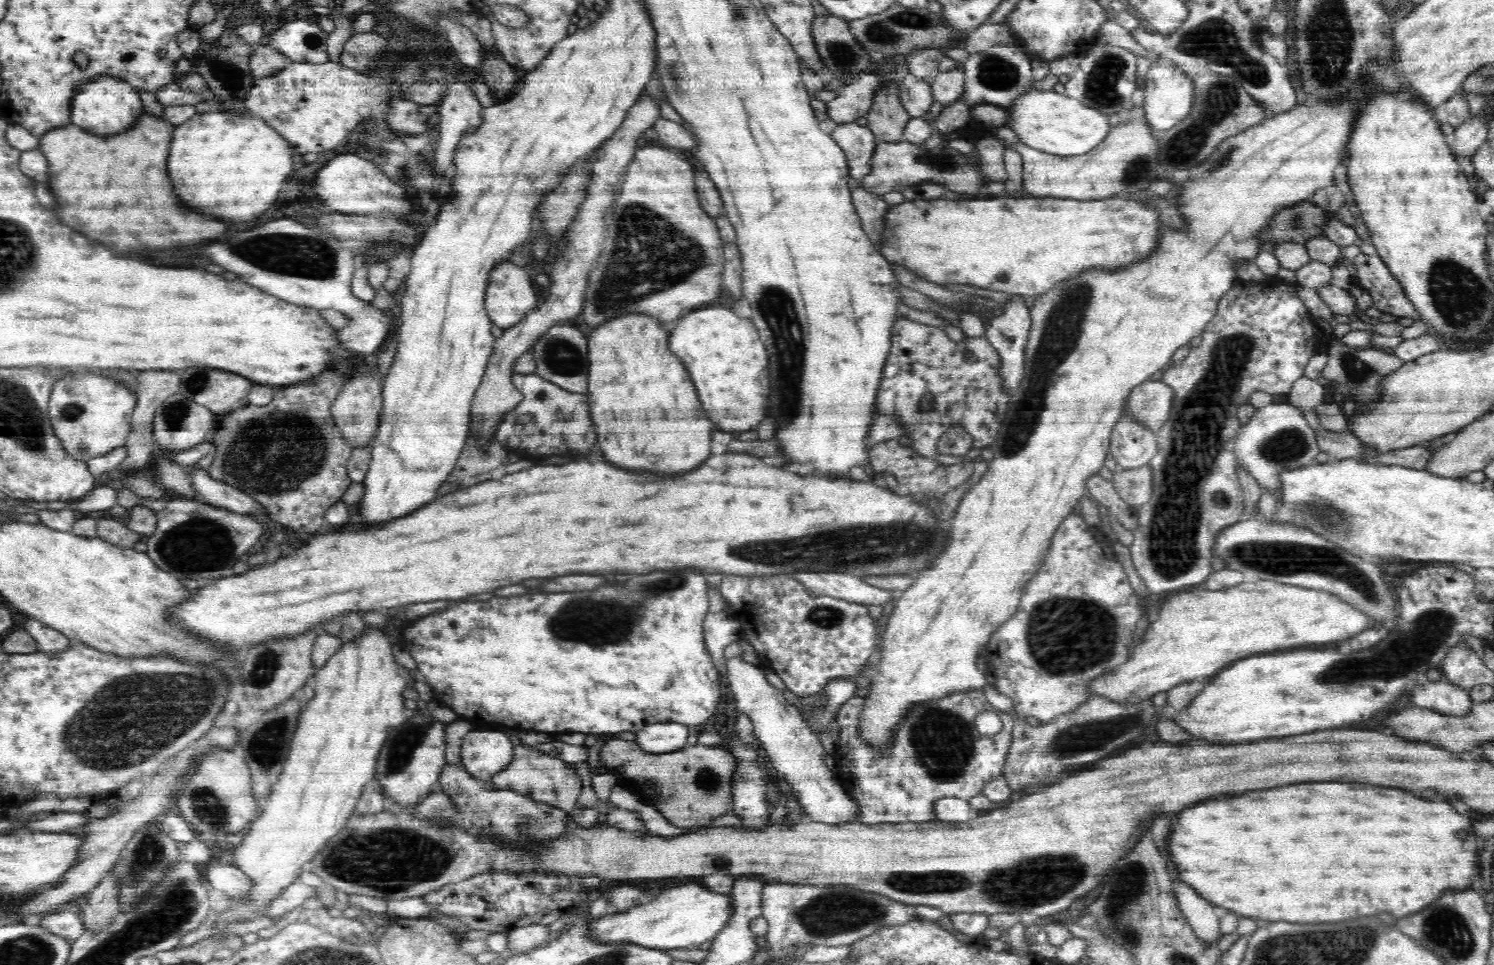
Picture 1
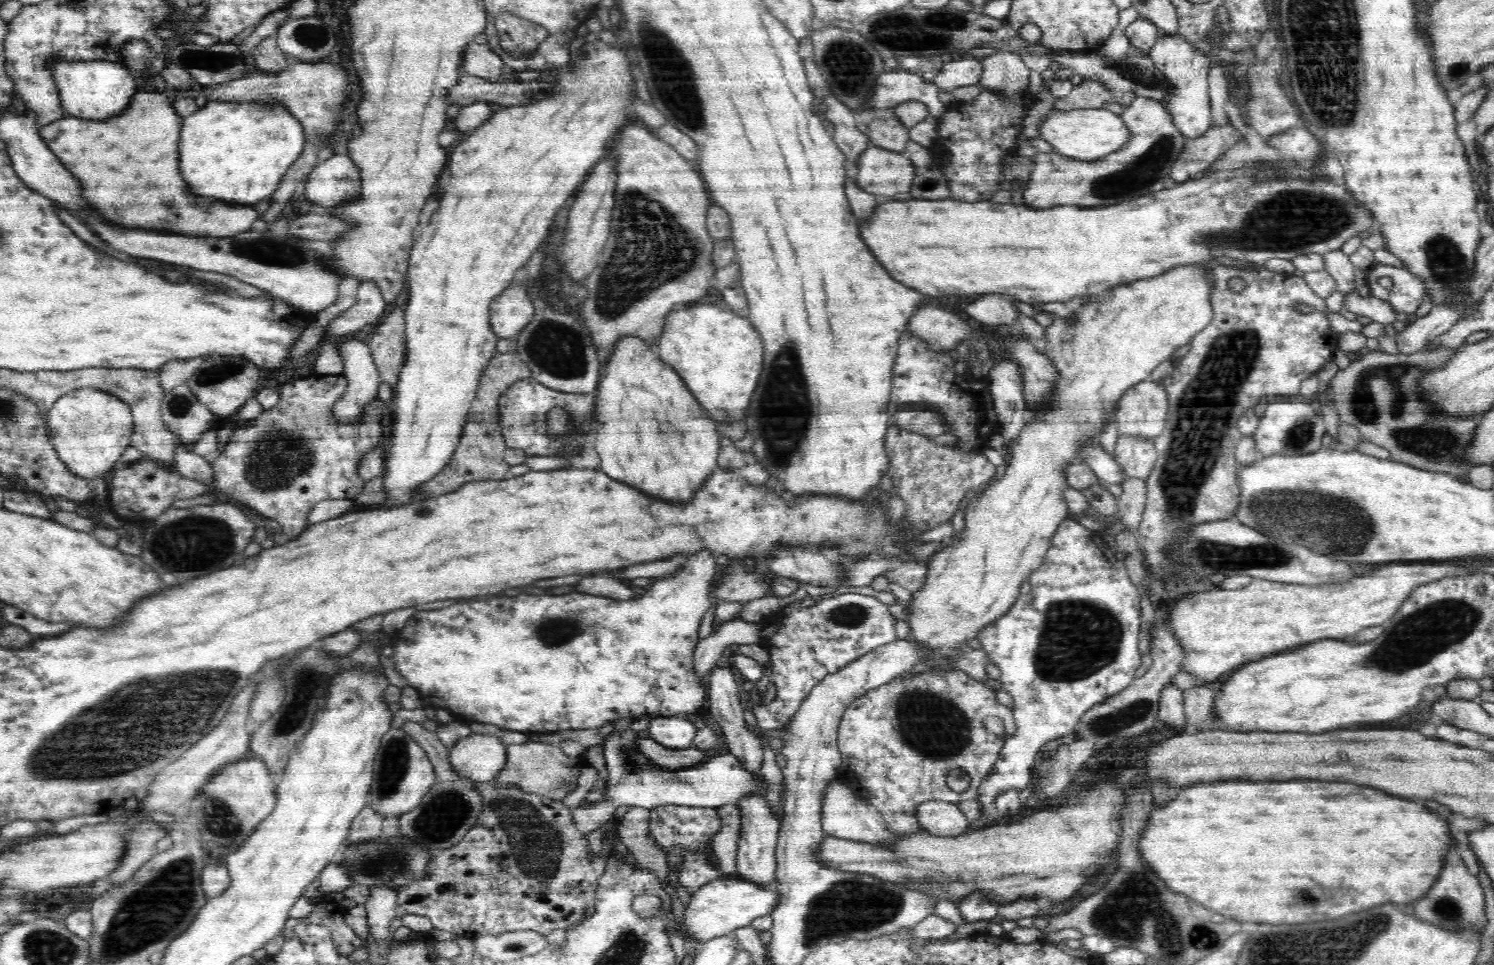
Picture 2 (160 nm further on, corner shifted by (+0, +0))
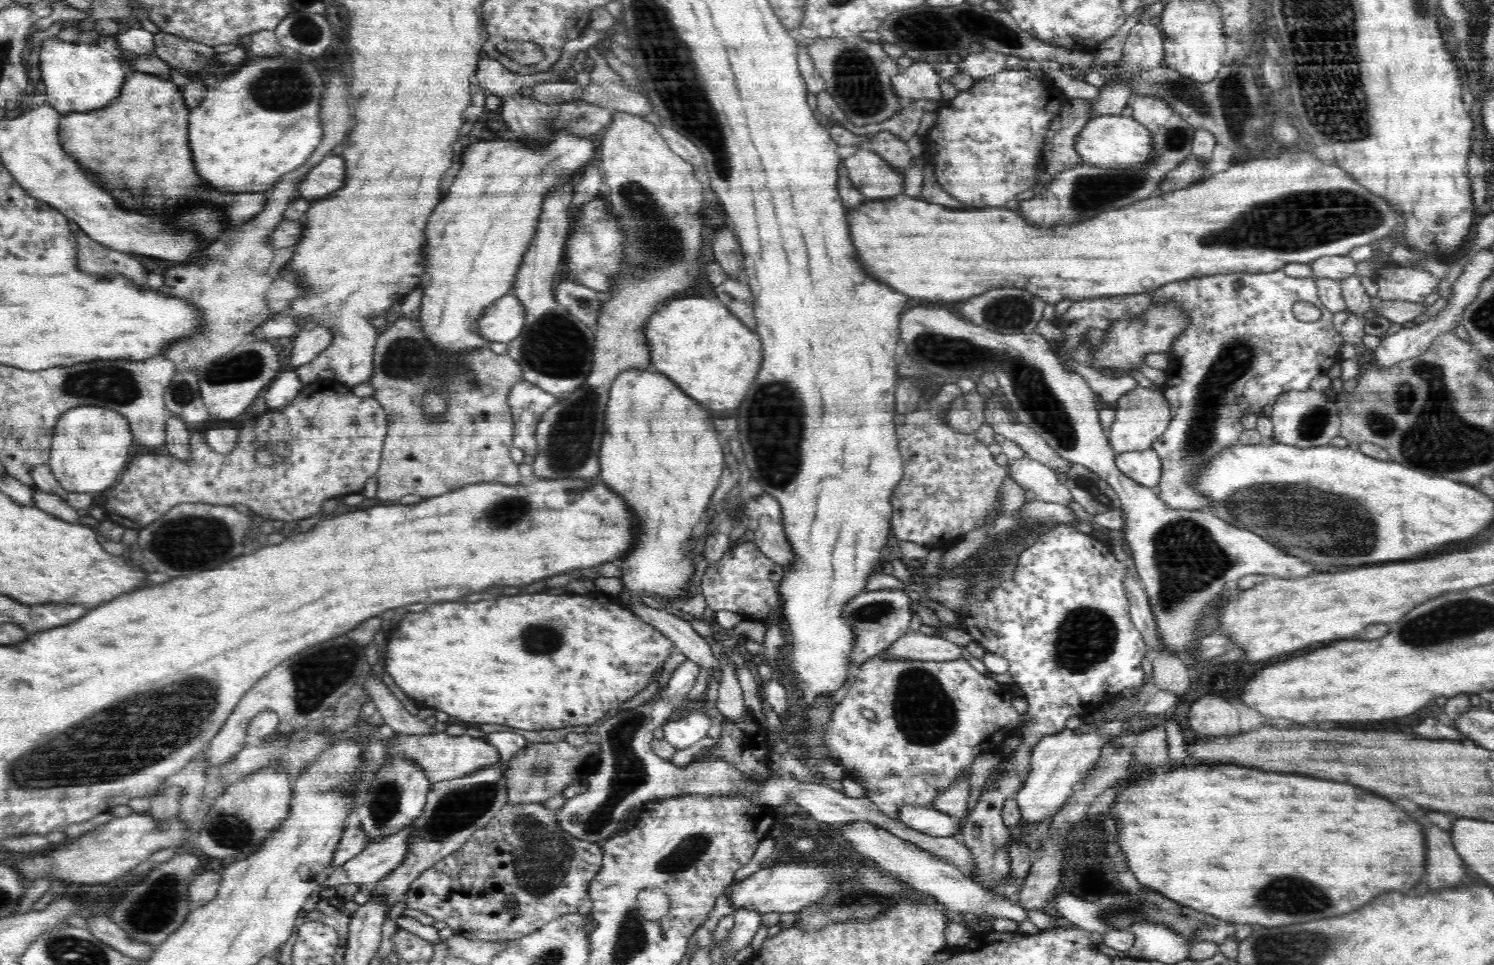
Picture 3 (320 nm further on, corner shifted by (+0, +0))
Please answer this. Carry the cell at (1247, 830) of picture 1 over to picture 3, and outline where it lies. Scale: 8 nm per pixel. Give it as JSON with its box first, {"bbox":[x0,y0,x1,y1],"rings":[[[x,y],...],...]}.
{"bbox":[1106,768,1426,927],"rings":[[[1172,768],[1164,774],[1156,776],[1156,780],[1148,780],[1148,784],[1140,784],[1140,788],[1124,788],[1118,794],[1116,802],[1106,812],[1106,818],[1114,818],[1120,824],[1112,834],[1114,844],[1122,848],[1122,854],[1128,862],[1128,870],[1136,876],[1140,884],[1148,884],[1148,888],[1156,888],[1156,892],[1164,892],[1170,900],[1175,900],[1188,906],[1211,914],[1216,918],[1232,923],[1244,925],[1261,925],[1265,927],[1279,927],[1288,924],[1310,922],[1318,918],[1338,916],[1352,912],[1368,904],[1368,900],[1376,898],[1382,892],[1402,892],[1406,894],[1422,876],[1426,846],[1422,836],[1422,826],[1412,822],[1408,814],[1396,808],[1392,802],[1372,796],[1360,794],[1358,786],[1338,784],[1330,780],[1316,780],[1308,776],[1280,776],[1278,772],[1252,772],[1252,768]]]}

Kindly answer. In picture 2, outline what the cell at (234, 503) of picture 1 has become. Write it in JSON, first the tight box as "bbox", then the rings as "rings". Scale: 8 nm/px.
{"bbox":[175,443,214,484],"rings":[[[178,443],[175,456],[176,470],[181,476],[198,480],[203,484],[212,484],[214,471],[210,463],[194,451],[188,449],[184,444]]]}

